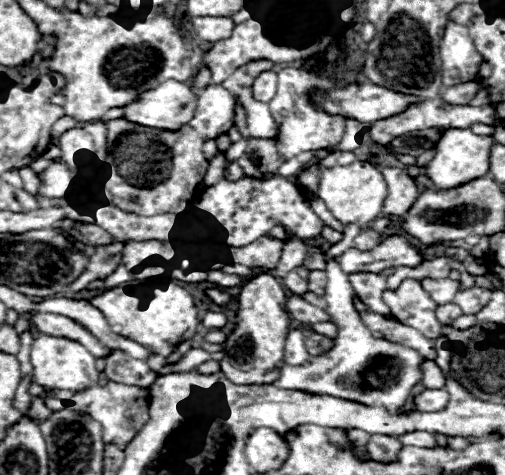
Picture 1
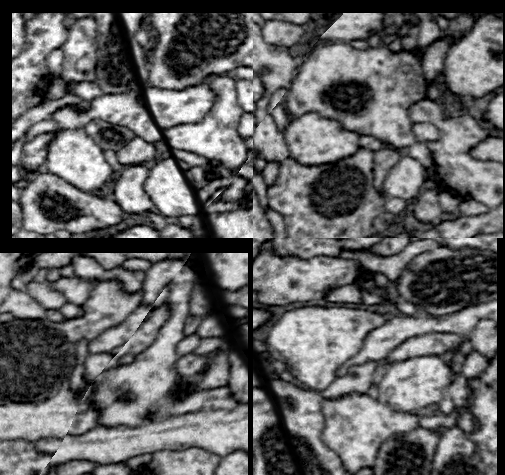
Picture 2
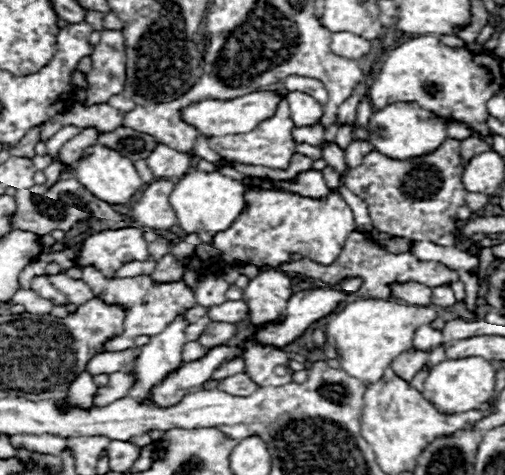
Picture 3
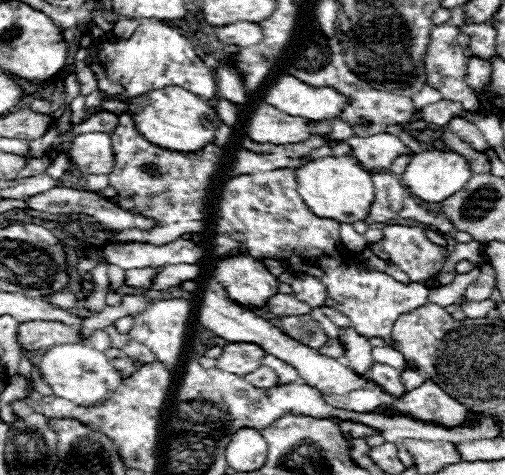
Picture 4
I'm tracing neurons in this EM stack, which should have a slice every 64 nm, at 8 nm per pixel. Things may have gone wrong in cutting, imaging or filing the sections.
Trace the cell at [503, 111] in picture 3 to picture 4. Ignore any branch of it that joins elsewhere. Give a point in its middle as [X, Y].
[88, 80]

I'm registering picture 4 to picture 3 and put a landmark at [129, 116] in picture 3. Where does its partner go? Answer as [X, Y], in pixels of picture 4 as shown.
[419, 107]

